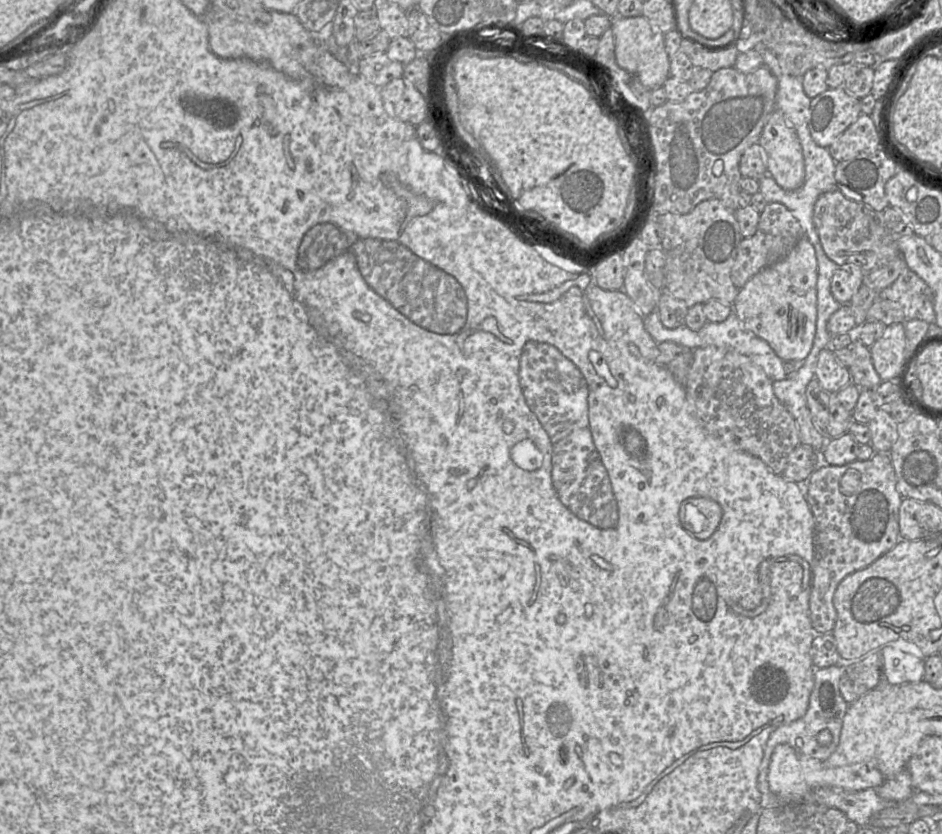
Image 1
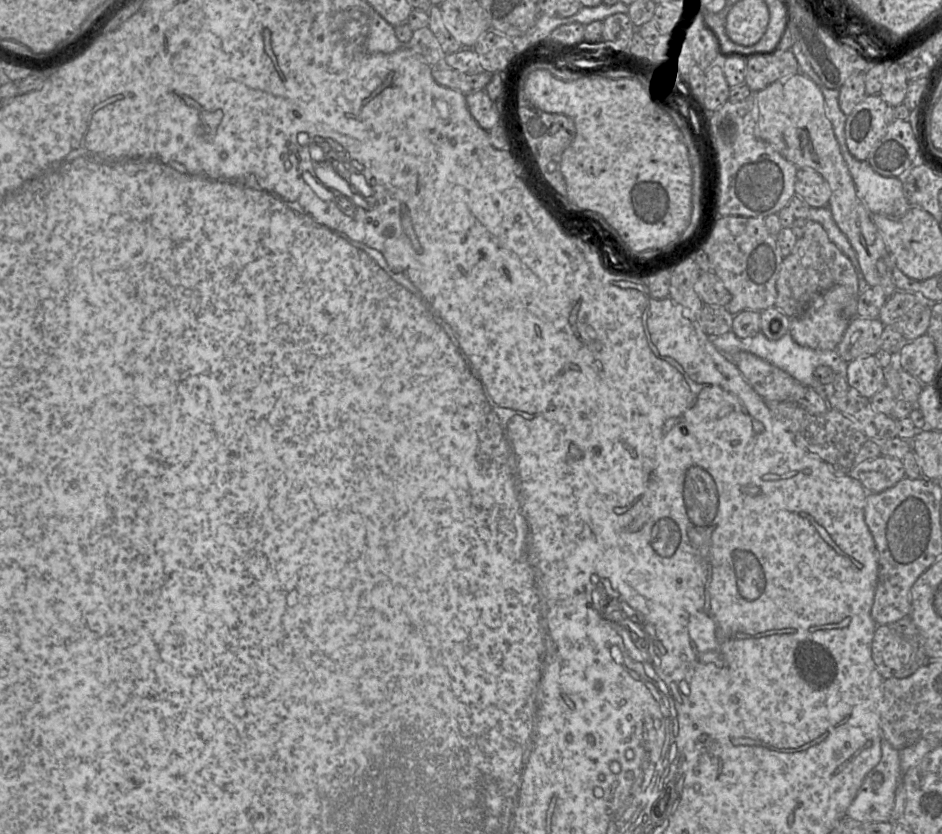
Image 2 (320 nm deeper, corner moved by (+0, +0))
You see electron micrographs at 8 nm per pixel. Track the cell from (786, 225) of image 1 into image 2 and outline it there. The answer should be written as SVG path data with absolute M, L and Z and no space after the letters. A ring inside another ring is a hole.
M807 220L803 236L797 239L791 253L782 260L774 307L788 317L797 317L814 299L835 285L846 286L854 294L860 294L858 276L851 261L829 239L820 224Z

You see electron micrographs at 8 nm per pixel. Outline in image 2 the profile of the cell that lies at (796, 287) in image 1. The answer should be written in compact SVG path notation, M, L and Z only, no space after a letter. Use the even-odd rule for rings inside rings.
M835 285L831 287L829 290L814 299L801 315L790 317L791 321L788 333L800 346L817 350L836 350L836 347L841 341L849 323L854 317L858 316L857 298L858 295L854 294L852 290L846 286Z

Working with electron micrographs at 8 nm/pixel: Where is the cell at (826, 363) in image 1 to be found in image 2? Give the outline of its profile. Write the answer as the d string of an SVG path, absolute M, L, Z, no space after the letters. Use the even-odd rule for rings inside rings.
M873 355L848 362L847 381L852 388L868 399L887 386L884 369Z

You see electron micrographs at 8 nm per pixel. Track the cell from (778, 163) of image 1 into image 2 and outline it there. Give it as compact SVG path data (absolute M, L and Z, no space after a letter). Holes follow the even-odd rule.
M798 73L758 91L756 105L757 137L776 149L790 163L798 168L813 169L827 181L831 190L827 208L855 250L864 279L872 286L880 286L888 298L898 290L884 263L889 251L872 220L872 215L857 196L831 122L826 116L820 87L809 77Z

